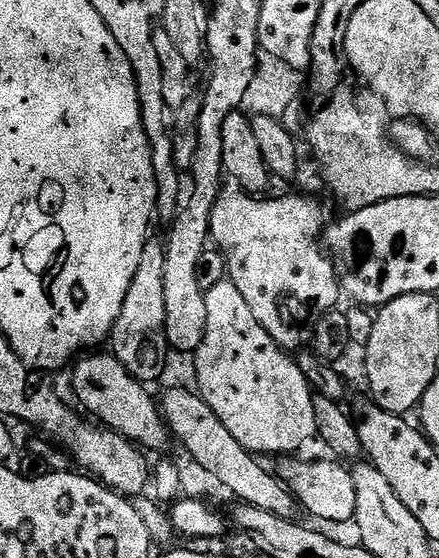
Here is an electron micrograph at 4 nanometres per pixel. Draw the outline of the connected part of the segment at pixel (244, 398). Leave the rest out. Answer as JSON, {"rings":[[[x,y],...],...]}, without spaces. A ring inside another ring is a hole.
{"rings":[[[223,282],[204,294],[206,298],[206,334],[202,346],[194,354],[196,360],[196,380],[200,383],[198,387],[199,396],[204,399],[214,412],[221,419],[223,426],[230,430],[230,434],[234,436],[246,449],[253,454],[261,454],[260,452],[284,452],[280,454],[296,454],[300,447],[316,436],[316,423],[314,422],[314,389],[308,383],[308,379],[302,374],[299,363],[284,349],[280,348],[274,338],[270,338],[270,334],[266,334],[266,330],[258,322],[258,318],[254,318],[254,313],[250,311],[250,306],[246,306],[246,298],[242,298],[242,294],[238,291],[238,286],[234,286],[230,282]]]}

